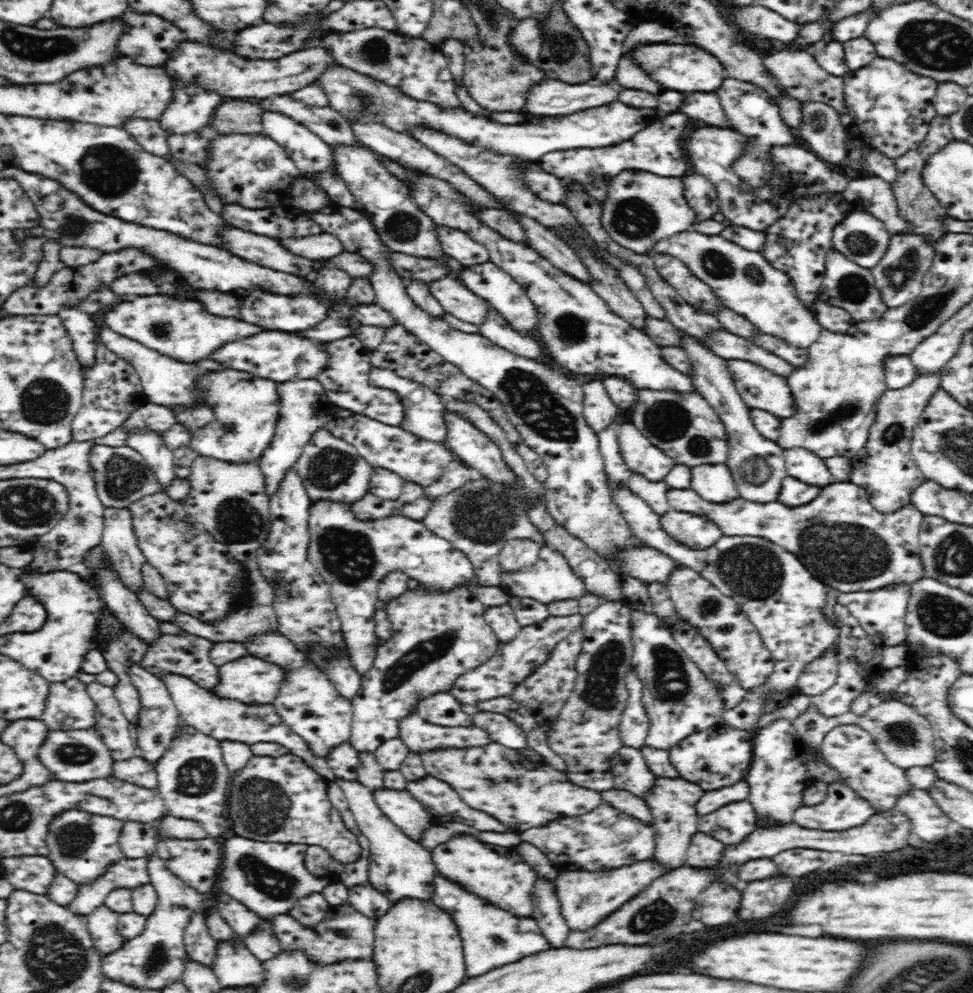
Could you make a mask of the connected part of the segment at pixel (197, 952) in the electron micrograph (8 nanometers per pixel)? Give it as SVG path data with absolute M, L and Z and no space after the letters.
M196 913L189 918L186 924L183 941L189 958L196 963L202 963L211 968L216 958L218 941L209 933L205 925L204 913Z

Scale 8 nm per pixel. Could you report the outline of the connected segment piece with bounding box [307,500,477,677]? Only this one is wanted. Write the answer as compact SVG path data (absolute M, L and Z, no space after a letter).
M316 500L311 502L309 510L309 534L311 535L308 557L317 568L320 576L330 586L331 599L336 605L341 622L341 631L349 658L360 676L367 675L373 667L377 648L381 643L375 633L376 601L378 584L390 572L403 572L419 583L424 591L448 593L463 585L476 585L474 565L453 543L432 533L421 521L411 520L408 516L392 514L386 518L372 521L356 519L350 504L334 500Z

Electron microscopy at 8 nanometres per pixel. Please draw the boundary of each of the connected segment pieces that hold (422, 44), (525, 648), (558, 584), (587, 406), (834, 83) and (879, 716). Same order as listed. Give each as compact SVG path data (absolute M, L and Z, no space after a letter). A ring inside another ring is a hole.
M368 27L326 35L322 37L320 47L332 53L338 65L398 88L411 99L430 102L446 110L462 108L447 59L421 37Z
M580 613L574 616L552 616L545 618L542 624L533 624L522 627L512 640L497 644L497 652L484 664L464 672L454 686L450 688L449 693L454 696L460 704L476 704L483 700L509 696L510 692L521 686L521 683L534 672L539 665L548 660L549 654L554 647L564 640L575 628L583 624L584 616ZM526 634L526 638L524 638Z
M542 545L540 554L538 556L538 562L526 570L526 572L501 572L500 586L510 592L512 596L522 596L522 598L534 598L542 604L548 604L548 602L556 602L556 600L572 600L572 598L580 598L586 594L584 590L584 582L576 573L570 568L568 561L558 553L550 549L546 545Z
M592 380L582 384L585 394L583 411L586 422L594 432L602 432L620 414L619 408L606 392L603 381Z
M788 49L768 52L768 56L763 58L766 69L778 80L778 83L784 88L788 95L794 100L803 103L806 102L824 102L828 106L840 113L840 116L847 119L846 104L844 102L844 80L842 77L828 75L816 60L806 54L805 51L790 51Z
M882 700L880 704L869 706L864 714L853 713L852 722L858 727L866 729L876 740L882 754L892 764L906 770L912 767L930 767L936 758L933 746L933 730L928 719L902 700Z

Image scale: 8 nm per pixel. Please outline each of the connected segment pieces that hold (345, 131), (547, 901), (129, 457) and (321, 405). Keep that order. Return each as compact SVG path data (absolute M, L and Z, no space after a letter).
M290 94L284 96L270 96L268 100L260 102L263 111L280 112L304 127L308 127L326 144L332 146L362 146L356 139L351 124L336 110L327 107L312 107L292 98Z
M537 876L533 894L533 913L541 933L550 942L551 948L565 947L570 927L560 910L560 901L555 891L555 883Z
M95 444L89 452L89 463L93 468L98 498L105 508L128 508L130 503L143 496L164 492L143 456L128 445L112 447Z
M316 379L279 382L277 383L277 396L279 396L280 410L275 433L269 446L262 451L262 456L259 458L259 467L265 478L265 491L269 496L280 488L280 482L284 480L286 472L295 466L314 432L325 428L329 410L332 408L322 383Z

